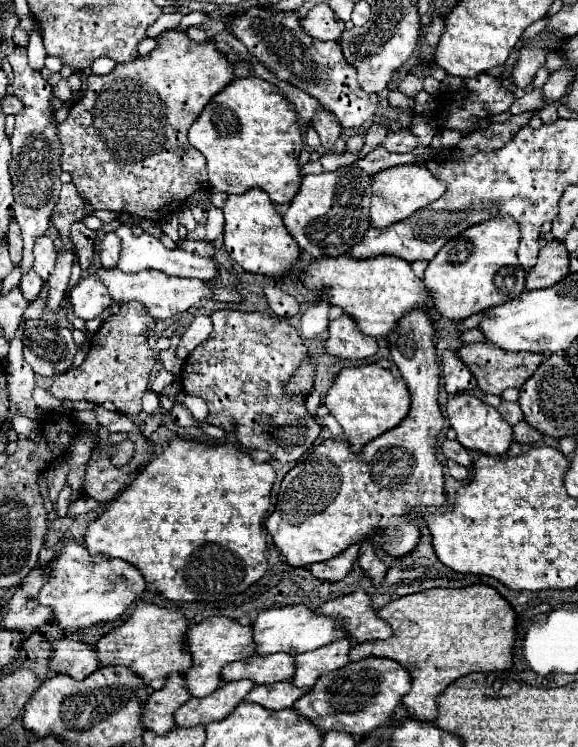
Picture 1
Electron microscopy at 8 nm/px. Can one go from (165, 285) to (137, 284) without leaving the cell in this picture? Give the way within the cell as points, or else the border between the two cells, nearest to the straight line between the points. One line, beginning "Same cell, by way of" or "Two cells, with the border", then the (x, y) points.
Same cell, by way of (149, 288)

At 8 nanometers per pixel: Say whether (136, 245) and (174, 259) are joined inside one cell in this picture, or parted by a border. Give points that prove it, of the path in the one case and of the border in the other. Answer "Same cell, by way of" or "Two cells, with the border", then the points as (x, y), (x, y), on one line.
Same cell, by way of (155, 254)

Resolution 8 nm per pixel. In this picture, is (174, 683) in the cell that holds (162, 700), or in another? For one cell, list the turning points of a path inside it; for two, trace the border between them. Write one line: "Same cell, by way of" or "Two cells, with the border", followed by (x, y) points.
Same cell, by way of (169, 692)

